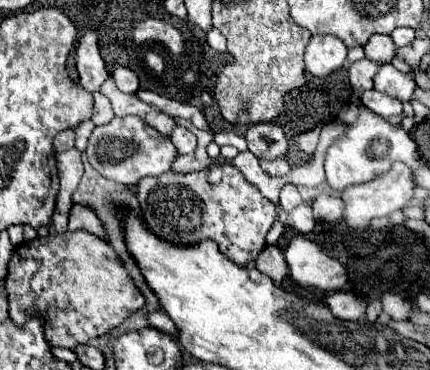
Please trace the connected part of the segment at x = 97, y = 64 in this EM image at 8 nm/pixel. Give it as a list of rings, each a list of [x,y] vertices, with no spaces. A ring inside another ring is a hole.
[[[87,28],[76,48],[76,68],[79,84],[86,92],[100,92],[100,86],[108,80],[106,64],[99,50],[98,32]]]

